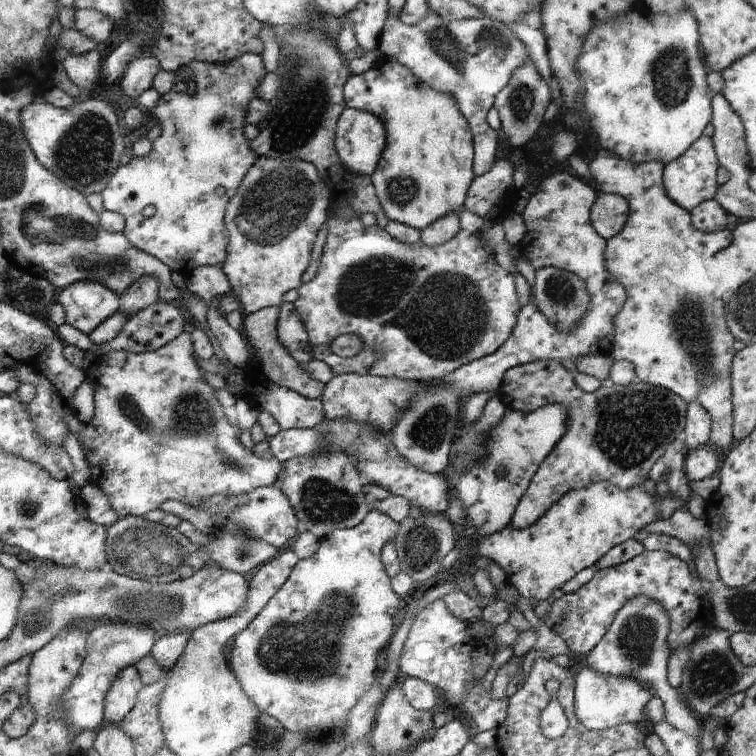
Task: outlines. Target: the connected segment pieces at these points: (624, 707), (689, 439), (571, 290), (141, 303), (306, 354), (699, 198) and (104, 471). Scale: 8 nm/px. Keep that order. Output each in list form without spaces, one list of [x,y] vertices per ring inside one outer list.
[[[588,667],[575,677],[574,682],[574,714],[586,730],[594,732],[628,723],[637,725],[645,720],[644,706],[653,698],[646,684],[634,678],[604,676]]]
[[[696,402],[688,403],[685,433],[682,437],[685,444],[684,452],[696,450],[709,445],[711,434],[710,414]]]
[[[536,266],[536,280],[534,286],[531,287],[533,299],[532,301],[540,308],[540,312],[558,326],[560,332],[570,332],[574,328],[574,324],[586,314],[584,310],[590,308],[590,294],[584,286],[584,282],[566,270],[560,270],[555,267],[545,268]]]
[[[142,276],[119,295],[119,311],[131,317],[160,300],[159,284],[156,282],[156,278],[154,276]]]
[[[286,303],[282,304],[280,311],[280,318],[278,318],[276,332],[278,332],[278,338],[282,340],[282,346],[284,346],[286,350],[290,350],[290,354],[292,354],[289,361],[300,364],[310,362],[310,360],[313,360],[312,350],[310,350],[310,344],[308,344],[306,330],[304,330],[304,324],[302,324],[302,322],[300,322],[300,318],[298,318],[298,312],[296,312],[296,308],[292,303]]]
[[[700,136],[685,154],[678,156],[663,169],[663,186],[668,197],[684,208],[688,213],[704,200],[714,199],[714,194],[718,190],[716,174],[719,168],[713,142],[708,136]]]
[[[182,332],[174,341],[153,352],[133,354],[118,350],[102,355],[96,360],[96,378],[94,378],[94,368],[85,377],[85,382],[94,388],[94,417],[85,424],[84,430],[78,436],[78,441],[90,464],[90,483],[95,483],[108,496],[110,505],[118,514],[119,519],[125,517],[143,518],[148,512],[157,510],[158,506],[166,500],[182,502],[190,507],[198,507],[200,504],[204,504],[204,500],[210,496],[222,494],[222,496],[230,498],[231,496],[248,494],[260,487],[275,485],[277,477],[282,472],[282,463],[278,462],[276,458],[264,460],[264,458],[254,455],[251,450],[245,450],[241,445],[237,429],[228,424],[223,407],[215,395],[215,390],[206,382],[204,371],[198,366],[197,359],[190,334]]]

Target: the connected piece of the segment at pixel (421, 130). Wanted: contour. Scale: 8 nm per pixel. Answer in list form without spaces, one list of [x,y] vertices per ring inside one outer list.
[[[384,56],[377,60],[371,70],[351,75],[346,80],[343,98],[345,107],[372,112],[384,122],[386,146],[382,150],[378,166],[375,166],[371,182],[389,221],[400,222],[422,231],[448,212],[460,214],[464,210],[468,190],[475,178],[473,137],[466,118],[460,114],[452,96],[436,92],[428,84],[420,82],[414,74],[410,74],[408,68]]]

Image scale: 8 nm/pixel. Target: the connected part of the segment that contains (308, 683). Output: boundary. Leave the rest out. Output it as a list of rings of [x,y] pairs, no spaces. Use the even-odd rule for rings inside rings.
[[[369,511],[366,517],[356,527],[350,529],[334,530],[326,538],[320,540],[320,547],[314,556],[308,559],[299,559],[298,563],[291,571],[290,577],[284,582],[284,585],[272,598],[262,611],[254,618],[254,621],[242,632],[234,636],[234,648],[230,652],[230,667],[231,673],[238,680],[242,691],[246,697],[259,709],[272,718],[281,722],[282,725],[292,732],[306,732],[307,741],[313,740],[320,744],[327,744],[336,741],[344,736],[344,726],[348,724],[348,716],[352,708],[362,700],[362,696],[378,686],[379,682],[376,679],[376,669],[378,654],[380,650],[384,650],[390,644],[393,635],[396,632],[394,626],[394,615],[400,609],[400,598],[393,592],[386,570],[381,562],[381,552],[386,542],[393,542],[400,530],[400,524],[393,522],[388,516],[377,511]]]

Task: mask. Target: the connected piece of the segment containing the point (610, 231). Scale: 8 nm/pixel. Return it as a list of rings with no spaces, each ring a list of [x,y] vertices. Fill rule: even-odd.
[[[600,193],[590,211],[590,225],[603,240],[620,234],[626,225],[629,206],[618,194]]]

